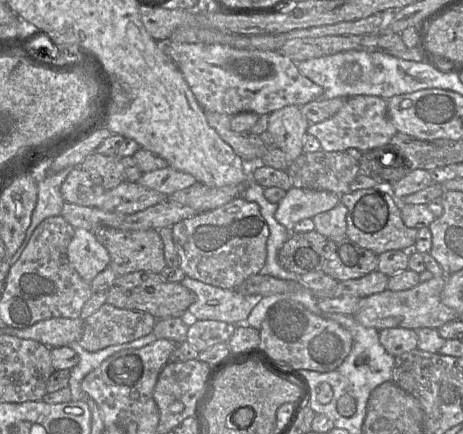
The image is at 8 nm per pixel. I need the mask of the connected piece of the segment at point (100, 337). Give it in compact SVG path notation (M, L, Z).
M105 303L84 320L84 330L78 343L88 352L129 343L150 334L155 319L147 312L120 309Z

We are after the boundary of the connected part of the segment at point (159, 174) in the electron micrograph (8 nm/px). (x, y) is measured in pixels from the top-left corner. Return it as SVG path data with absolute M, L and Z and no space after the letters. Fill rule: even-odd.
M171 166L142 173L137 181L140 185L156 190L165 196L190 187L196 182L193 175Z

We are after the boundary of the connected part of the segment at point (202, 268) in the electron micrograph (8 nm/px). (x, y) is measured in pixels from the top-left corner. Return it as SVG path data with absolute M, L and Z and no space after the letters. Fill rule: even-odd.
M238 196L225 205L210 211L196 213L171 226L173 241L180 259L180 269L193 279L222 289L235 289L245 279L258 274L267 258L267 239L269 227L255 202Z

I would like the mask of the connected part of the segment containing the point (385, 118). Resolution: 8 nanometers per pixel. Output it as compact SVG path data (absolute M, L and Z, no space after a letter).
M357 95L348 98L344 106L332 117L309 124L307 133L316 137L321 149L326 152L355 148L363 153L390 144L398 130L388 113L387 100L377 96Z

